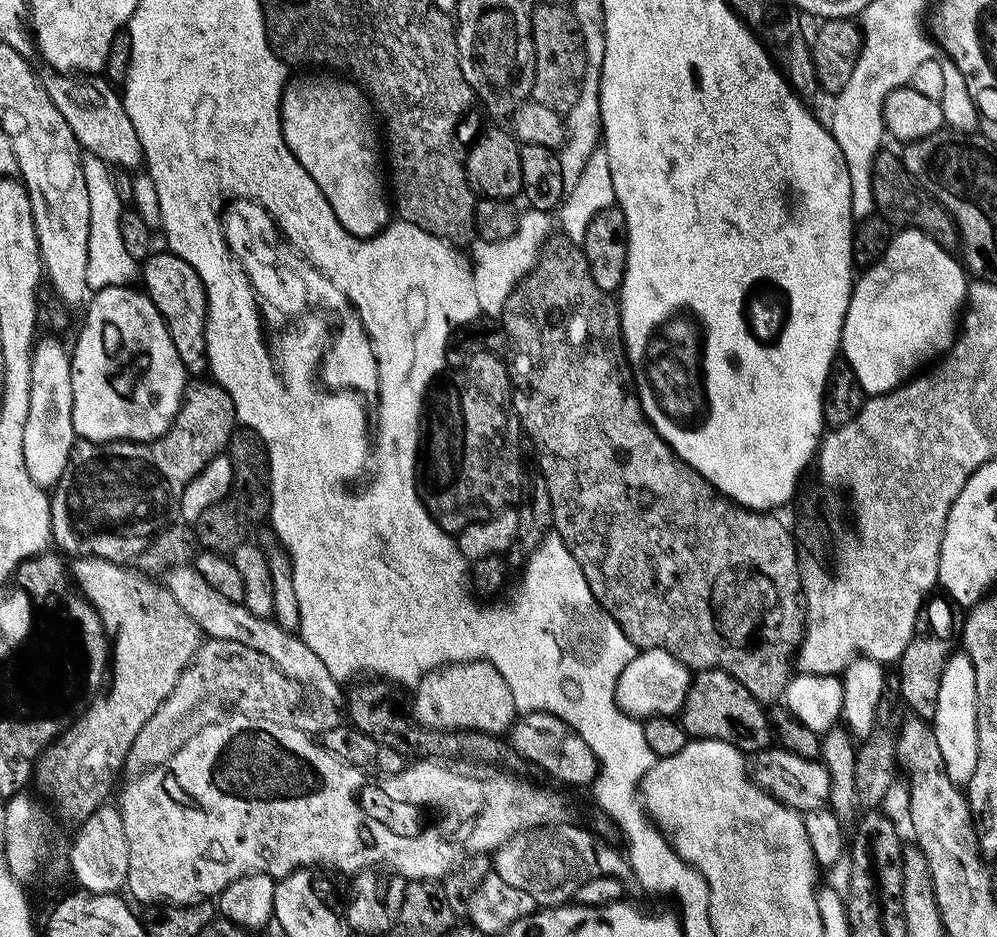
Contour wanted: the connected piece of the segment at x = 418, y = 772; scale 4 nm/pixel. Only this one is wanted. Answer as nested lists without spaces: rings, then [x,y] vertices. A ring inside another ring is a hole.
[[[235,714],[219,720],[217,724],[206,726],[194,734],[173,754],[167,764],[160,764],[157,768],[144,770],[139,773],[137,780],[132,780],[124,789],[121,787],[120,817],[122,826],[126,830],[126,846],[128,847],[128,882],[127,891],[132,891],[131,899],[145,900],[148,906],[157,902],[170,904],[194,904],[207,901],[209,898],[219,897],[230,882],[242,878],[246,874],[261,872],[273,878],[288,876],[300,868],[315,866],[329,873],[348,872],[355,874],[365,870],[384,870],[388,867],[389,873],[409,880],[434,880],[442,878],[451,870],[452,866],[471,856],[473,852],[495,853],[511,836],[517,832],[529,832],[532,828],[542,828],[546,824],[567,824],[573,819],[572,808],[568,800],[560,792],[548,793],[540,784],[531,784],[528,778],[509,776],[506,772],[493,771],[488,776],[471,776],[468,772],[459,772],[459,767],[439,760],[417,760],[409,763],[398,774],[373,778],[369,773],[344,764],[334,754],[326,751],[313,737],[306,735],[302,730],[291,728],[278,722],[269,720],[252,720],[248,716]]]

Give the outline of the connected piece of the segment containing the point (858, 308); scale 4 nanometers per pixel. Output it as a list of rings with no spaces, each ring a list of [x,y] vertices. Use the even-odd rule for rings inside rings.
[[[904,230],[891,237],[880,263],[861,271],[853,283],[844,332],[840,336],[843,359],[854,370],[865,393],[883,394],[899,388],[931,356],[947,353],[958,335],[958,321],[966,304],[969,283],[961,261],[926,238],[926,234]]]

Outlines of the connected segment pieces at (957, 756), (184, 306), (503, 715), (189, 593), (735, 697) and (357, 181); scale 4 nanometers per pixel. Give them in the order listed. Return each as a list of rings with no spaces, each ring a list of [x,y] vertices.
[[[960,650],[946,662],[946,670],[942,670],[942,686],[938,686],[938,710],[930,721],[938,738],[938,750],[942,752],[946,773],[959,786],[967,786],[978,763],[977,710],[978,694],[974,682],[974,666],[970,658]]]
[[[167,250],[153,251],[152,255],[147,260],[143,261],[142,272],[144,268],[144,284],[142,284],[143,291],[147,292],[149,298],[154,302],[154,306],[158,306],[158,314],[162,314],[162,318],[166,322],[166,326],[170,330],[170,338],[174,342],[174,350],[178,350],[178,358],[182,358],[182,366],[185,373],[192,378],[200,378],[208,372],[208,355],[206,354],[206,318],[208,317],[208,295],[204,289],[202,278],[198,278],[198,270],[194,270],[194,266],[190,266],[190,262],[186,262],[182,258],[178,258],[173,252]]]
[[[475,660],[461,664],[445,664],[443,668],[435,668],[422,677],[415,685],[416,697],[412,700],[411,715],[416,723],[425,728],[436,728],[439,732],[454,732],[457,730],[474,730],[488,732],[491,736],[500,736],[507,733],[518,719],[514,706],[514,694],[510,694],[510,686],[506,686],[506,678],[498,674],[498,670],[490,662]]]
[[[180,564],[176,568],[169,568],[166,586],[170,594],[174,594],[178,606],[182,606],[182,610],[186,610],[190,618],[194,618],[205,637],[242,642],[242,646],[250,646],[250,650],[266,654],[266,658],[270,658],[270,662],[274,662],[274,666],[278,666],[278,670],[282,670],[286,678],[290,678],[301,688],[309,693],[317,692],[321,701],[336,702],[339,696],[341,699],[341,685],[330,674],[330,670],[326,670],[322,658],[318,658],[318,654],[314,654],[314,650],[310,650],[310,646],[306,646],[306,642],[296,632],[287,632],[275,619],[255,616],[243,604],[235,604],[230,602],[230,598],[222,598],[222,594],[218,594],[218,590],[214,590],[214,586],[210,586],[210,582],[202,578],[202,574],[198,574],[195,566]]]
[[[706,668],[693,675],[678,719],[689,737],[721,740],[745,754],[755,754],[769,747],[774,740],[774,729],[765,705],[756,700],[754,694],[750,694],[750,690],[746,690],[746,686],[742,686],[732,675],[717,668]]]
[[[324,75],[328,76],[300,76],[285,83],[280,99],[284,141],[294,158],[302,162],[302,170],[318,182],[318,190],[326,194],[330,210],[345,230],[352,236],[376,236],[390,223],[386,184],[376,173],[376,167],[382,164],[382,140],[376,137],[378,124],[368,113],[370,101],[363,88],[347,79],[335,80],[335,75]]]

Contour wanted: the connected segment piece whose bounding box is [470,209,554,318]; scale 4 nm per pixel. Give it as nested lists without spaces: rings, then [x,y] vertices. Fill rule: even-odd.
[[[527,209],[520,215],[518,230],[510,238],[504,240],[476,239],[470,248],[472,273],[474,274],[474,294],[477,295],[478,306],[486,317],[501,317],[504,313],[506,298],[516,285],[535,268],[536,261],[548,242],[552,229],[553,217],[536,209]]]

